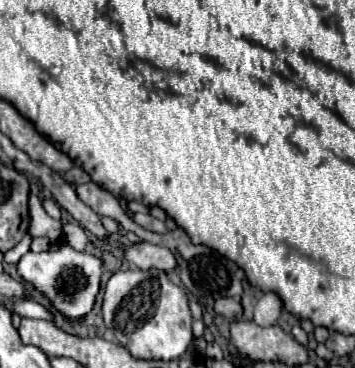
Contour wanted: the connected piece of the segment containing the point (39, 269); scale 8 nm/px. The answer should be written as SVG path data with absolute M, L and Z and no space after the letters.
M63 244L57 252L23 254L17 264L17 272L37 290L43 290L59 312L63 312L69 318L81 318L83 314L91 312L95 304L95 296L99 292L99 282L101 282L101 266L103 262L99 258L85 252L75 252L71 246Z

